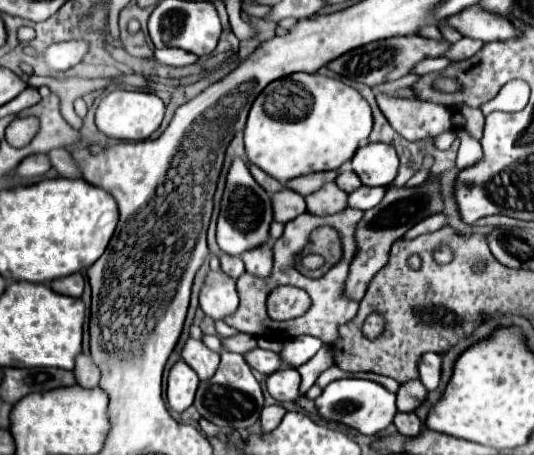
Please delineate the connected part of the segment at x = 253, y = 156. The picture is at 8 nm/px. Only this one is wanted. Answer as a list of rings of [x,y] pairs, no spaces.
[[[290,74],[270,82],[254,100],[244,144],[248,160],[284,184],[304,174],[338,170],[368,142],[370,132],[372,110],[352,86],[320,74]]]

